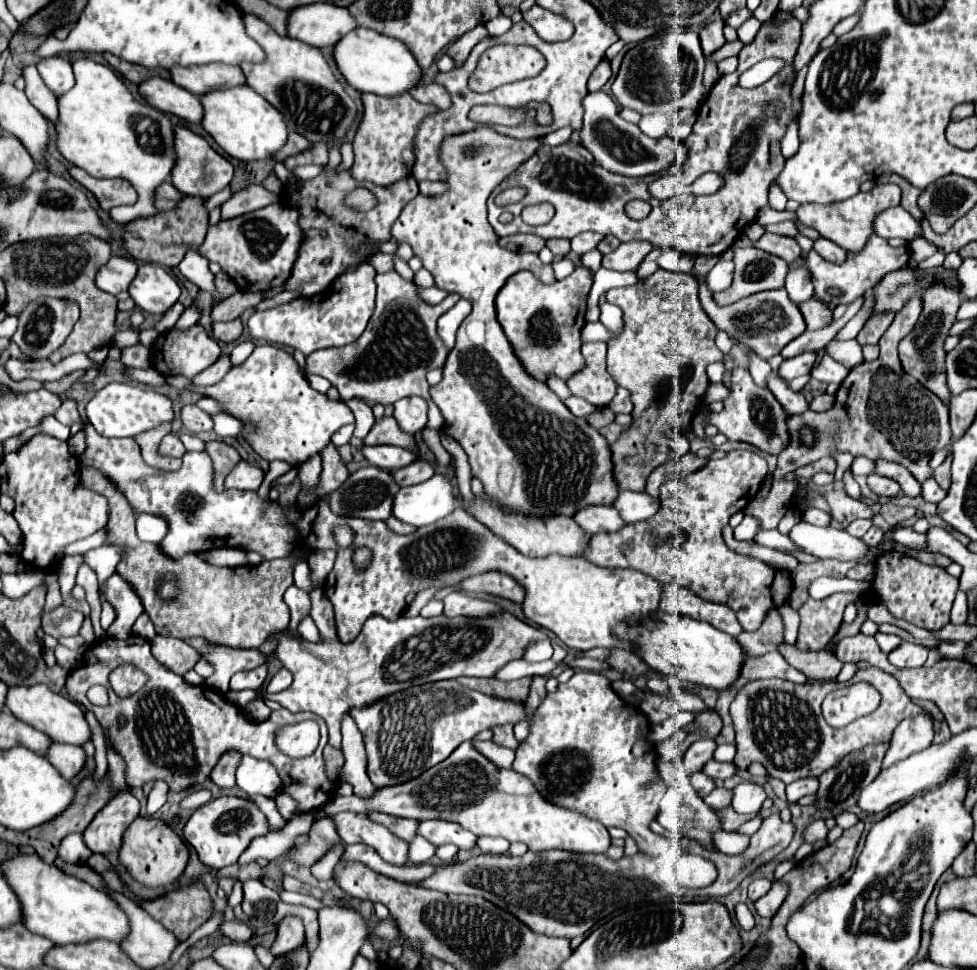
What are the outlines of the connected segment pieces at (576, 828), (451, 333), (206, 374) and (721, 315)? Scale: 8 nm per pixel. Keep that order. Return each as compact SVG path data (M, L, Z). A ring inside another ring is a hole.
M465 741L459 745L447 761L441 761L435 765L435 769L429 769L427 773L419 775L415 781L407 781L403 785L387 787L387 789L377 789L375 797L371 801L361 801L361 797L335 797L331 805L325 805L323 811L327 817L333 817L343 811L355 811L355 813L367 813L367 809L375 809L381 813L389 813L395 817L409 817L409 819L449 819L449 821L459 821L465 829L469 829L475 835L499 835L505 837L507 841L521 841L525 843L531 851L545 851L545 849L565 849L573 853L605 853L611 847L611 837L607 829L593 819L583 817L581 813L551 805L541 797L541 793L523 777L521 773L507 771L495 767L485 755L481 755L471 741Z
M459 299L455 303L455 307L451 307L447 313L443 313L437 321L437 333L445 345L447 351L453 349L455 345L455 333L459 329L459 325L463 323L463 319L471 313L471 303L467 299Z
M221 357L217 359L217 363L213 363L211 367L207 367L205 371L201 371L199 375L195 375L191 379L191 385L195 387L209 387L209 385L215 385L221 381L221 377L231 369L231 363L229 363L229 357Z
M697 257L695 259L695 273L699 277L701 307L705 309L709 319L715 323L715 327L725 331L735 343L739 343L745 349L751 349L761 359L769 359L769 357L777 355L789 341L793 341L795 337L799 337L807 329L803 315L799 313L799 307L791 305L791 299L787 297L785 289L761 291L755 295L743 297L727 307L719 307L713 299L713 293L709 291L709 287L705 283L705 277L713 269L713 265L715 265L715 257Z

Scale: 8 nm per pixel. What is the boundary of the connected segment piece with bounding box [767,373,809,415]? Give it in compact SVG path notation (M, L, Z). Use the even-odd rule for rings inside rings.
M775 373L771 375L771 381L769 381L767 387L773 391L773 395L777 397L777 401L783 405L783 409L785 409L787 413L791 413L791 415L801 415L801 413L805 413L805 411L809 409L809 403L807 403L807 399L803 397L803 393L791 391L785 381L779 381L779 377L775 377Z

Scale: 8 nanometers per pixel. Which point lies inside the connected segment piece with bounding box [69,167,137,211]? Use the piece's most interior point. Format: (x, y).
(111, 192)

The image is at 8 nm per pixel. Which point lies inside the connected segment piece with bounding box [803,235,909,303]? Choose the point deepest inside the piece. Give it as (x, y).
(839, 283)

